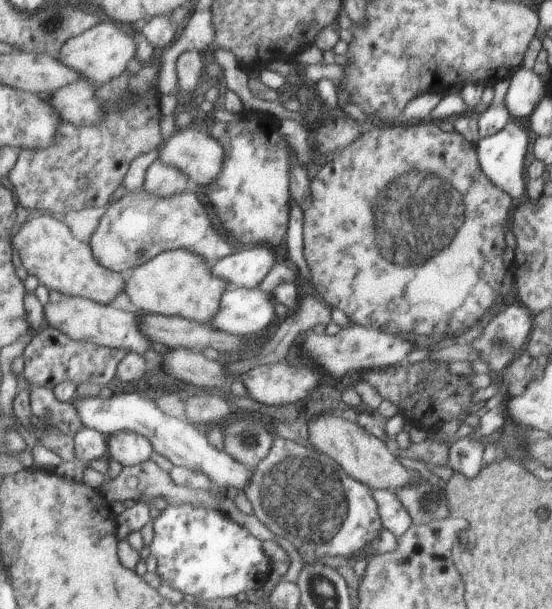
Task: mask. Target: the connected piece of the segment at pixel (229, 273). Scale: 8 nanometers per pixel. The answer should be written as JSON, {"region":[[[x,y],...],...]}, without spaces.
{"region":[[[248,245],[217,260],[210,273],[228,281],[231,287],[252,289],[262,283],[278,260],[275,249],[266,245]]]}

